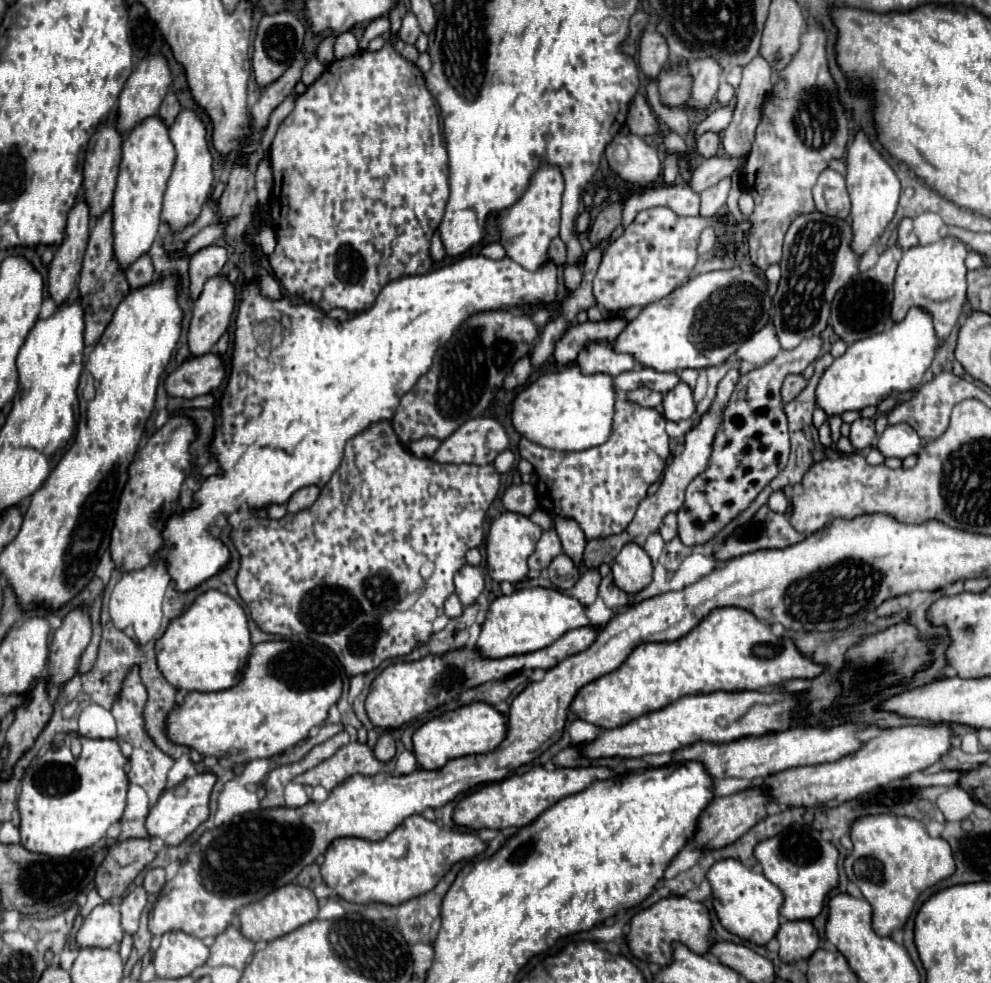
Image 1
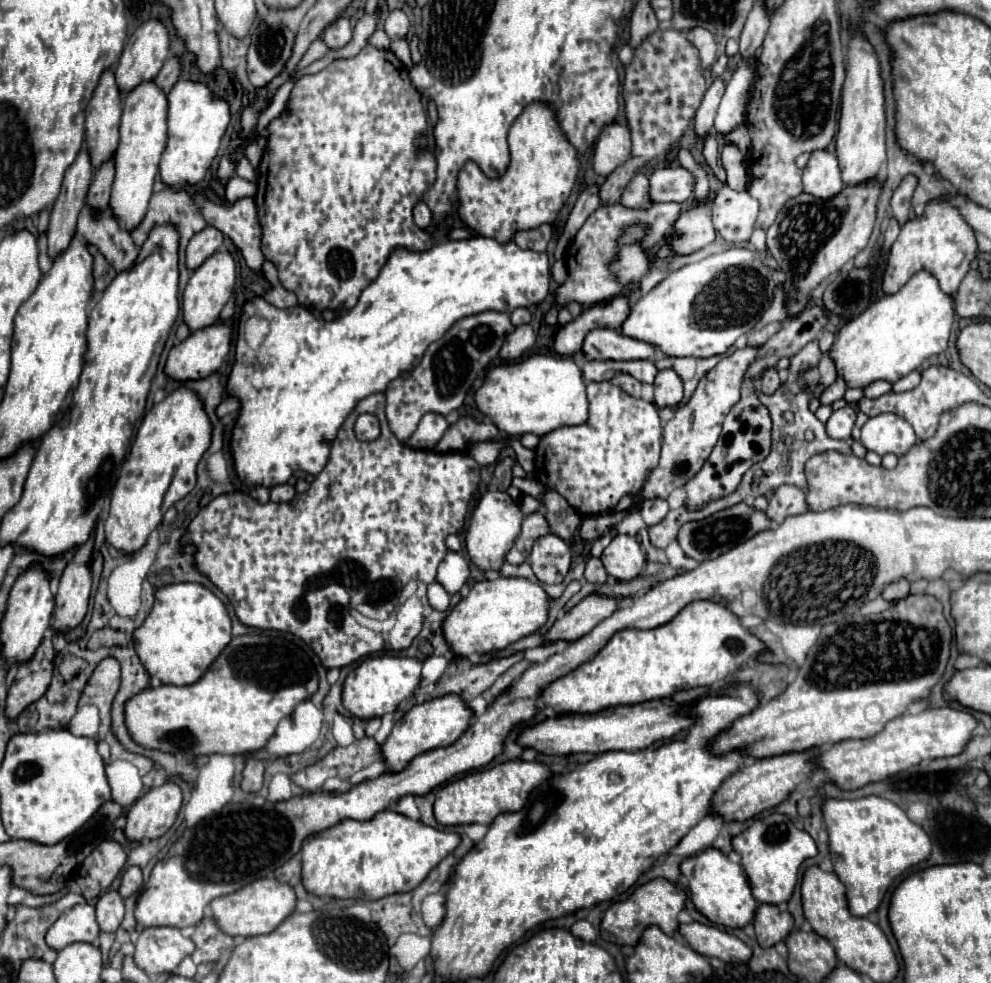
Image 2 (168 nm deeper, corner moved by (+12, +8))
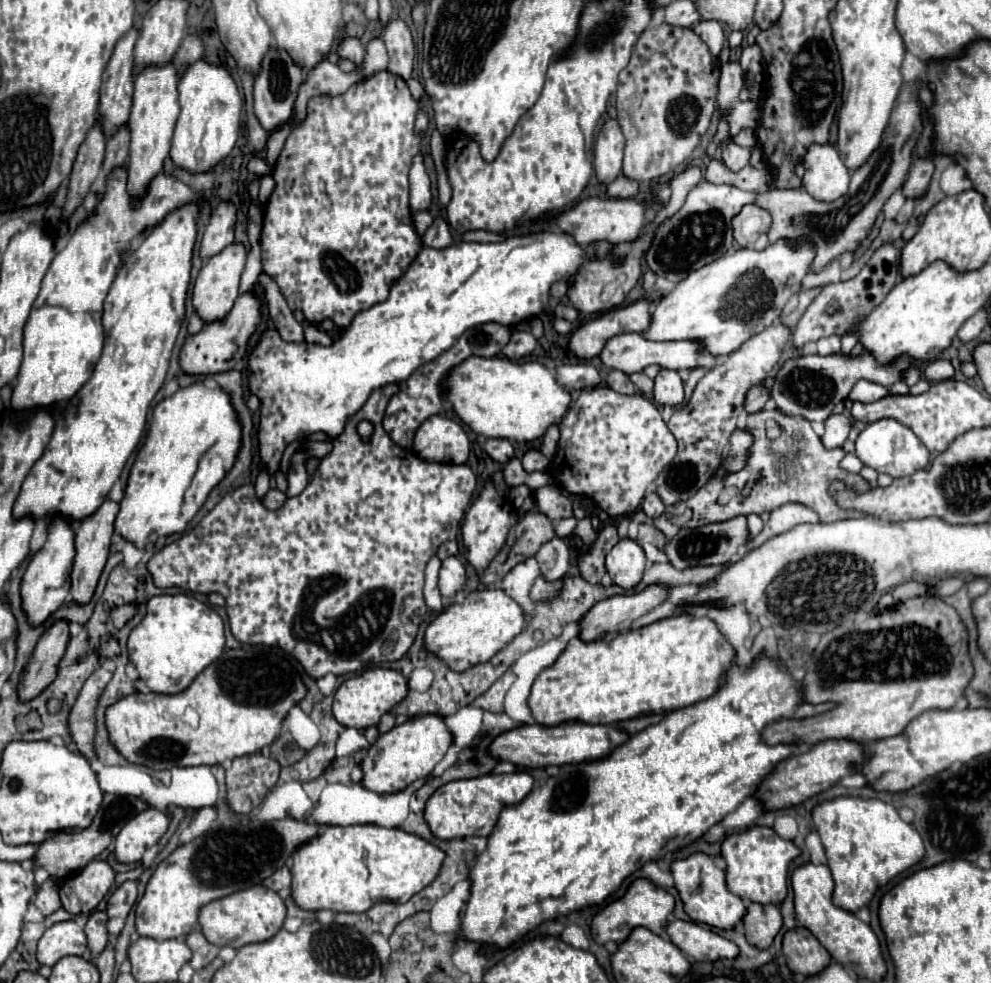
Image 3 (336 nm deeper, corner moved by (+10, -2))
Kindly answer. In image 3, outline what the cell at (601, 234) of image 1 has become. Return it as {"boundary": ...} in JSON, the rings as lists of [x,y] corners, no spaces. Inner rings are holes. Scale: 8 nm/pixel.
{"boundary":[[[668,24],[648,26],[634,50],[630,64],[618,76],[618,92],[616,92],[616,112],[618,124],[626,138],[624,150],[624,166],[622,174],[634,180],[654,180],[672,170],[676,170],[698,146],[700,138],[708,130],[710,118],[716,110],[716,92],[718,92],[720,66],[718,58],[710,58],[706,44],[690,30],[676,28]]]}

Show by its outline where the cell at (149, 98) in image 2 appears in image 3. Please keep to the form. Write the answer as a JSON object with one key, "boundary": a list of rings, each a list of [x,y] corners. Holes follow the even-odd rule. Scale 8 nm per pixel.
{"boundary":[[[172,64],[162,68],[144,68],[134,80],[134,100],[128,120],[130,130],[130,158],[128,158],[128,194],[134,204],[140,204],[154,176],[162,172],[164,160],[170,152],[172,132],[180,114],[178,106],[178,76]]]}

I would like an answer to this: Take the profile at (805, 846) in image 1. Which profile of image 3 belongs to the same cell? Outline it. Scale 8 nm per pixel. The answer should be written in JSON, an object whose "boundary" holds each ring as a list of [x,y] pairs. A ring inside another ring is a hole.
{"boundary":[[[752,826],[746,832],[730,834],[722,842],[722,856],[728,864],[726,882],[732,894],[746,902],[780,904],[788,896],[788,866],[800,856],[800,848],[792,840],[780,838],[768,826]]]}

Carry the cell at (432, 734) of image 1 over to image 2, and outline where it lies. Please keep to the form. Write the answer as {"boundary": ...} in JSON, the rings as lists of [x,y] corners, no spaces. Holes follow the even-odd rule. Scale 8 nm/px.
{"boundary":[[[446,694],[446,696],[432,698],[430,702],[414,706],[394,724],[386,742],[380,746],[384,764],[386,764],[386,772],[402,772],[406,768],[406,764],[412,758],[416,758],[418,754],[454,744],[466,732],[466,728],[470,724],[470,716],[472,716],[470,708],[456,694],[452,694],[452,696]]]}

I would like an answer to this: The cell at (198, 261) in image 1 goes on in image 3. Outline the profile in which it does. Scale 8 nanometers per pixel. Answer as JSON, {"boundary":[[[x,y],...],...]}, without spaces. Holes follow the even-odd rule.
{"boundary":[[[222,202],[214,212],[204,230],[204,238],[200,244],[200,258],[212,258],[214,254],[222,252],[228,244],[234,242],[234,222],[236,222],[236,208],[228,202]]]}

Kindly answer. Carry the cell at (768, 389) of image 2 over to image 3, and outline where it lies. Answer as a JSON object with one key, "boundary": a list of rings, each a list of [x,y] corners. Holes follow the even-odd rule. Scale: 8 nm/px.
{"boundary":[[[754,386],[746,396],[746,412],[758,412],[770,400],[770,390],[766,386]]]}

